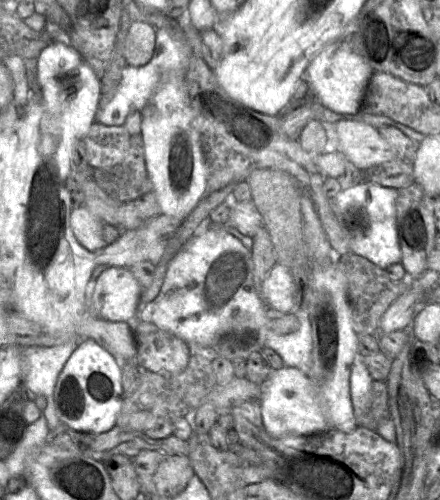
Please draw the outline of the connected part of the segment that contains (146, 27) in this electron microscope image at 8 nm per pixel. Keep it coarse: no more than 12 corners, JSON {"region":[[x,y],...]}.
{"region":[[133,22],[125,42],[129,65],[147,64],[157,29]]}

